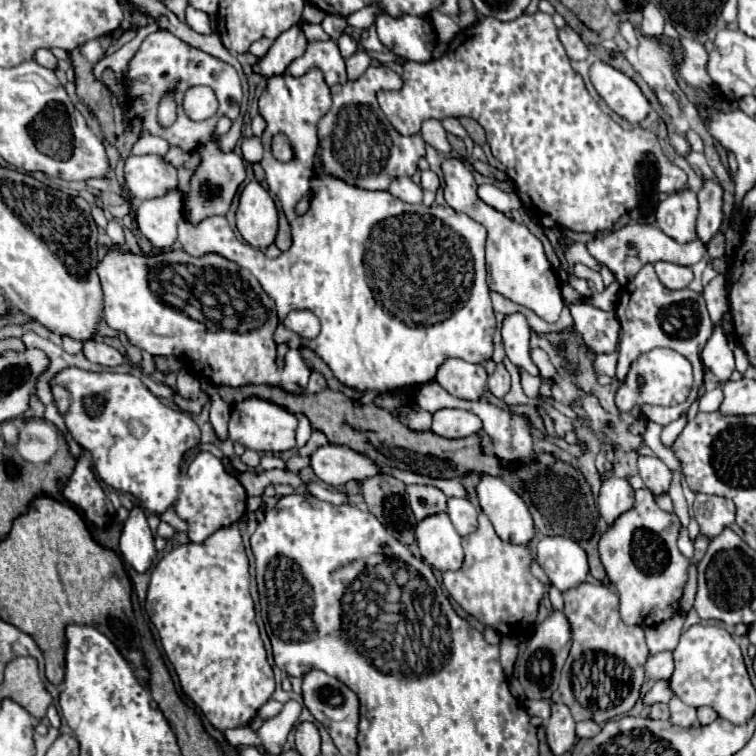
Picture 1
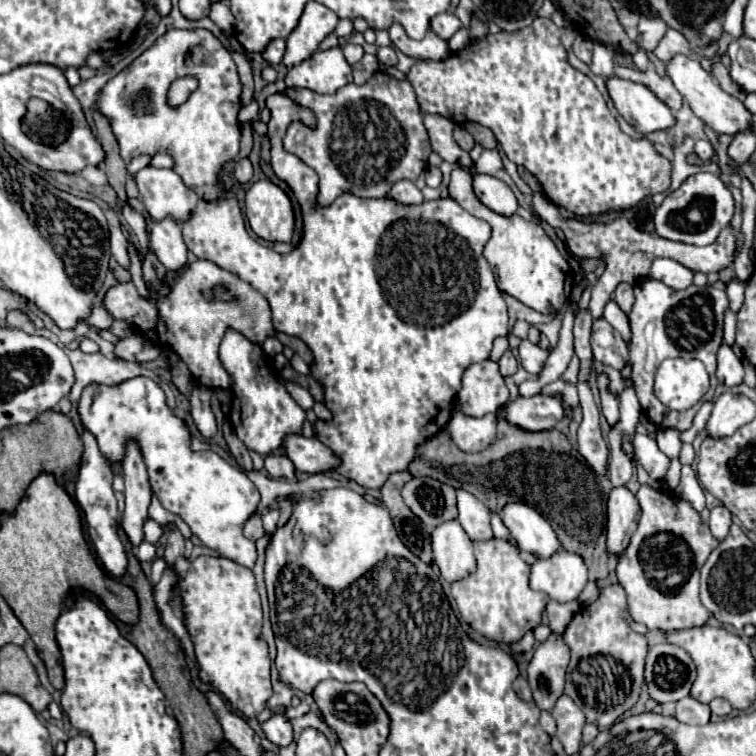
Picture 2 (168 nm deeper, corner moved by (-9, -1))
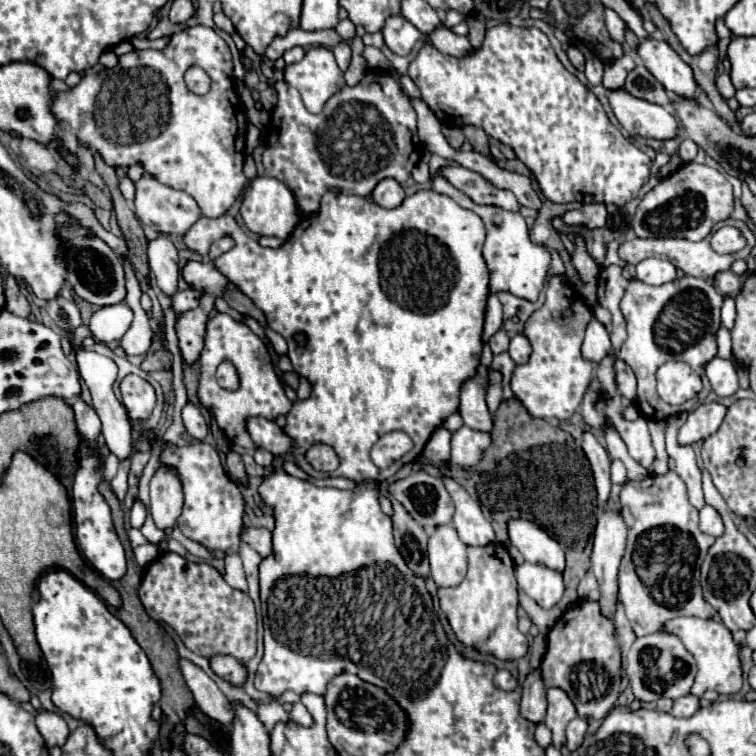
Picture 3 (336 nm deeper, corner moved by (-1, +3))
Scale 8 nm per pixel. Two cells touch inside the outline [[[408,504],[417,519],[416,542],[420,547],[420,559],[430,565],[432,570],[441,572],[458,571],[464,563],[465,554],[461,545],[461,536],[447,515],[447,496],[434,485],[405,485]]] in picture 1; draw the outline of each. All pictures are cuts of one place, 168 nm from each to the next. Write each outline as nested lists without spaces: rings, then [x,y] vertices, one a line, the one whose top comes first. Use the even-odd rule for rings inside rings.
[[[405,485],[412,514],[420,522],[430,515],[447,512],[447,496],[434,485]]]
[[[447,512],[436,513],[417,522],[415,535],[420,547],[420,559],[430,565],[432,570],[458,571],[462,567],[465,554],[461,536]]]

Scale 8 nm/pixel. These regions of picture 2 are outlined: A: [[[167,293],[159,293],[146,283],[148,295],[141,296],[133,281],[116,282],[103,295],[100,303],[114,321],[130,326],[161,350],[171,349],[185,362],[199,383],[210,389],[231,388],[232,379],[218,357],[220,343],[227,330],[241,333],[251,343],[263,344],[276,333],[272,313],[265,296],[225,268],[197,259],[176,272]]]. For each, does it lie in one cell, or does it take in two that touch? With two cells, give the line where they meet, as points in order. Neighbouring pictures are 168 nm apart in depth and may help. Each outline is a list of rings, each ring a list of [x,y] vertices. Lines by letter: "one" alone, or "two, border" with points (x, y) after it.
A: one

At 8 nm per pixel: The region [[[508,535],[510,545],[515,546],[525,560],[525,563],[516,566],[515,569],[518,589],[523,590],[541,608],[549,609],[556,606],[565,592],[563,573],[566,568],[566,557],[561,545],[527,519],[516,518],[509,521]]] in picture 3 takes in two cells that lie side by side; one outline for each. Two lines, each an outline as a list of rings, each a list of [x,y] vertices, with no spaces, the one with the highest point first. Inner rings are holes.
[[[527,519],[508,522],[510,545],[515,546],[526,562],[562,572],[566,568],[566,557],[561,545]]]
[[[529,562],[516,566],[515,578],[518,589],[523,590],[541,608],[556,606],[565,592],[564,575],[539,564]]]

